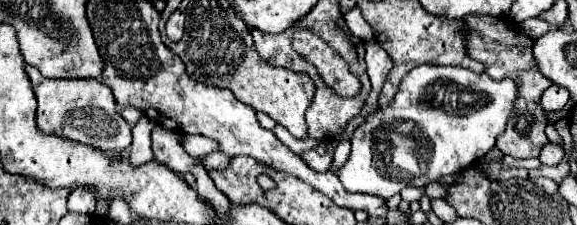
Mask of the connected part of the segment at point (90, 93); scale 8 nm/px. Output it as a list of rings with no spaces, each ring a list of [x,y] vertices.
[[[25,65],[25,73],[39,103],[37,125],[41,131],[61,133],[101,151],[121,151],[131,145],[131,125],[119,115],[113,91],[105,83],[97,79],[45,79],[31,65]]]

